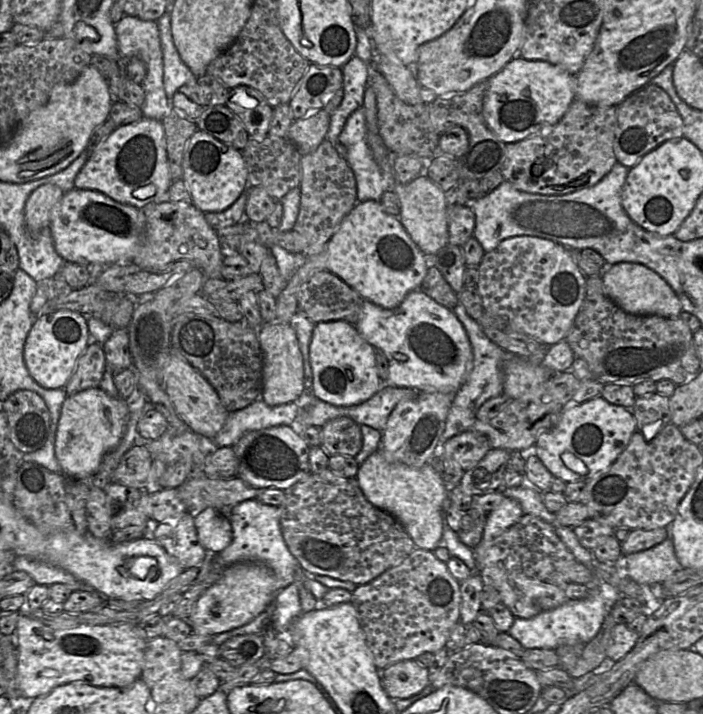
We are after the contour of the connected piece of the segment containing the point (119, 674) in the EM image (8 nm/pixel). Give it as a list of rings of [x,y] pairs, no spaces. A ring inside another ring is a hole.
[[[20,614],[15,631],[18,640],[18,685],[25,698],[42,696],[53,688],[84,681],[92,685],[127,687],[141,678],[147,639],[137,625],[87,625],[54,629]]]

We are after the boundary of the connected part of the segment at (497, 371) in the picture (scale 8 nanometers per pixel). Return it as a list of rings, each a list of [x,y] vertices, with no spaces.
[[[458,303],[452,311],[463,325],[469,338],[473,353],[473,367],[464,384],[454,395],[452,405],[446,418],[445,428],[434,449],[432,458],[443,458],[443,446],[445,442],[449,438],[470,429],[476,419],[475,415],[480,406],[490,398],[503,393],[504,364],[513,357],[519,357],[515,354],[509,354],[507,351],[493,343],[484,334],[478,322],[467,314],[461,303]]]

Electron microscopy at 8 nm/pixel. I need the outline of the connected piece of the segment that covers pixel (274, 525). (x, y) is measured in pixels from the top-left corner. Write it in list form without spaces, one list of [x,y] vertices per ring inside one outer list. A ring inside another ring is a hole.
[[[252,499],[236,504],[230,511],[228,519],[233,533],[231,544],[215,555],[219,567],[227,567],[238,562],[253,562],[266,565],[276,580],[276,592],[292,584],[304,572],[298,560],[288,549],[282,535],[281,508]]]

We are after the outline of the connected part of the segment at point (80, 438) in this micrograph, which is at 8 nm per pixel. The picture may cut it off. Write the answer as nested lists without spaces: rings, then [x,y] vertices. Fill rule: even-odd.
[[[100,387],[67,396],[62,405],[55,440],[55,456],[62,472],[75,479],[89,480],[105,454],[121,441],[129,414],[129,406],[124,399],[110,397]]]

